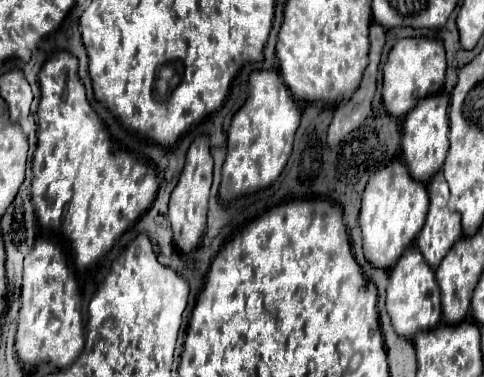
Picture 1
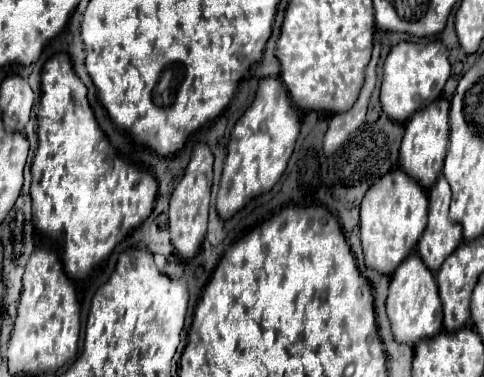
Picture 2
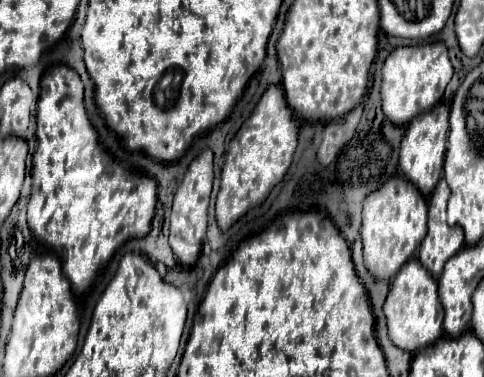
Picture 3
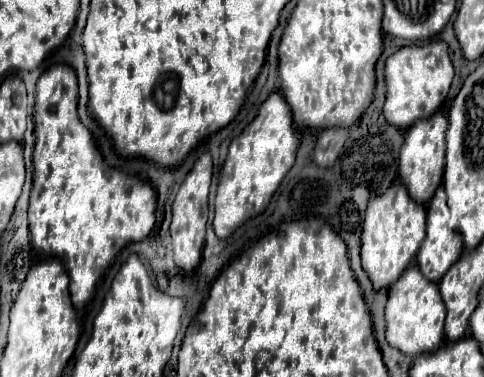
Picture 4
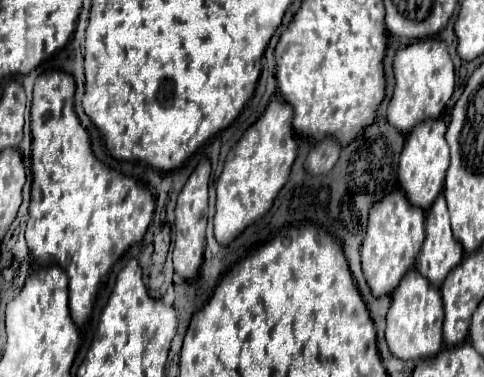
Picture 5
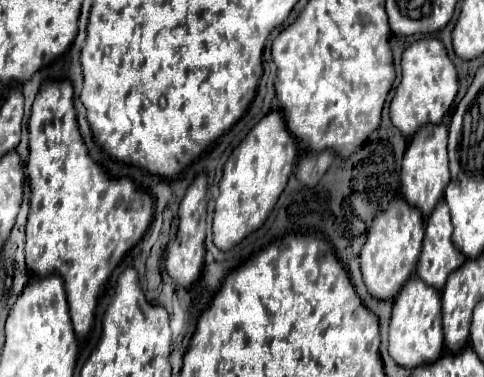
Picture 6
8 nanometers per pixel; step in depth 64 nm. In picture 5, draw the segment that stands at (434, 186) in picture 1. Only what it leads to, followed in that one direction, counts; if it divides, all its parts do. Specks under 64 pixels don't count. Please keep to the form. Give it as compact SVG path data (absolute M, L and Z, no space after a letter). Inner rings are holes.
M440 194L426 212L426 240L416 260L416 270L434 286L440 288L452 268L464 258L464 248L454 240L446 200Z

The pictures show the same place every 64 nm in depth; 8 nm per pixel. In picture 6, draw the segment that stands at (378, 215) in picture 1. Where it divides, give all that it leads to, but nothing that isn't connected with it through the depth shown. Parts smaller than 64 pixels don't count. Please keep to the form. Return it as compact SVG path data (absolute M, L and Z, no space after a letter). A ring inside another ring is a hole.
M402 198L392 200L390 208L376 216L368 232L368 240L360 252L362 280L372 296L376 296L378 300L392 300L400 292L404 282L414 274L416 260L422 250L422 236L424 222L420 212L416 212L416 208L406 204Z

